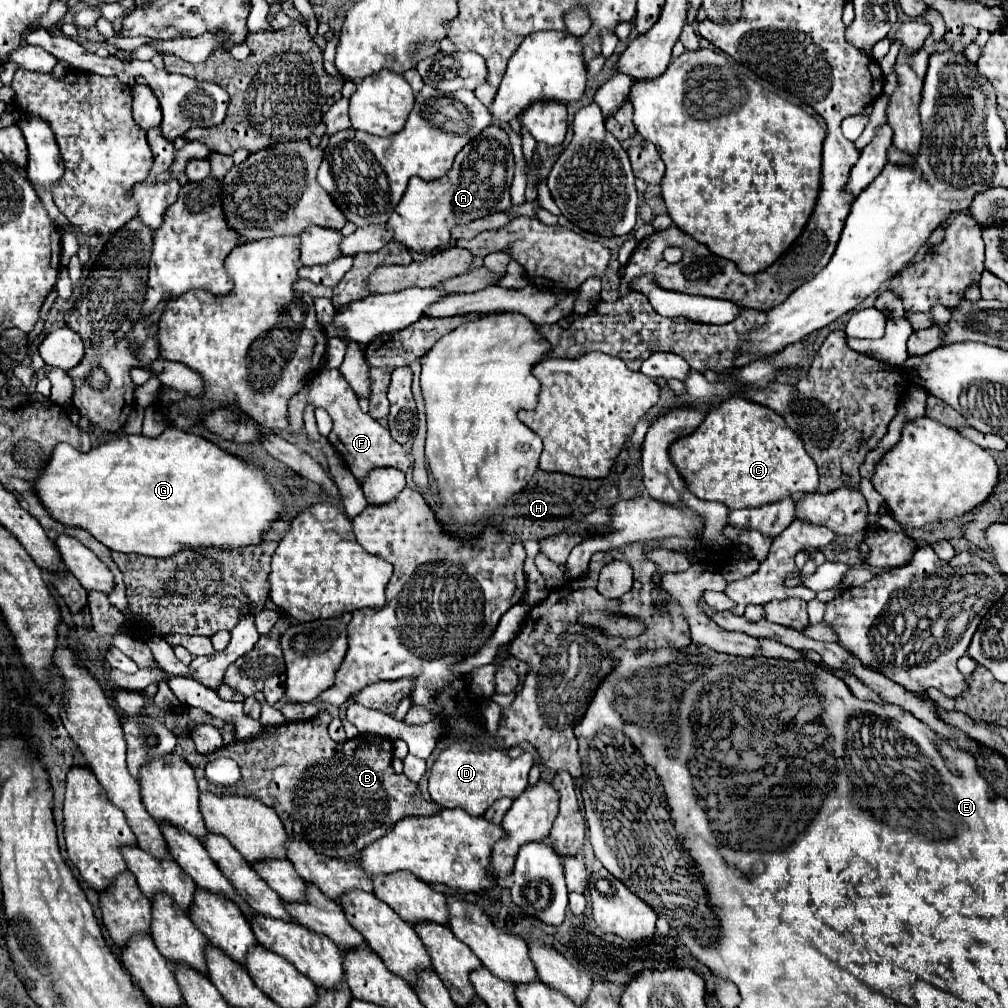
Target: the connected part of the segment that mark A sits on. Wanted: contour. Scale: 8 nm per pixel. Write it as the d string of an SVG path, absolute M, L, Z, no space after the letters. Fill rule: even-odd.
M492 123L456 155L454 167L442 179L422 181L420 177L412 177L386 227L394 233L394 241L402 243L406 249L416 253L432 253L438 247L448 245L452 227L468 225L470 221L490 213L508 211L512 207L512 177L514 157L508 135Z

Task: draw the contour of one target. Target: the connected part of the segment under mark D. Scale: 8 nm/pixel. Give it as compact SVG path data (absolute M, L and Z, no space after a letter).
M460 740L458 743L448 745L436 759L436 763L432 765L428 777L428 791L432 801L436 801L440 807L444 809L464 809L466 813L470 813L472 817L480 817L484 815L484 811L498 799L498 797L510 797L516 799L526 787L528 787L528 771L534 765L534 757L532 753L524 751L520 757L510 759L506 753L502 753L500 749L491 749L488 745L470 742L468 740Z

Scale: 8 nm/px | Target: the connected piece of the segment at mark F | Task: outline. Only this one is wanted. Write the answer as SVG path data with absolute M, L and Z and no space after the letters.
M322 369L310 385L306 385L300 393L296 393L290 403L288 403L288 431L298 435L304 429L304 409L306 405L320 407L332 417L332 431L328 435L328 441L336 447L336 451L342 455L344 463L352 471L358 483L362 483L370 471L382 469L382 467L396 467L400 471L410 469L410 459L408 453L400 443L396 443L388 429L380 425L376 419L372 419L368 413L362 413L358 407L358 397L352 391L352 387L346 383L344 375L338 369Z

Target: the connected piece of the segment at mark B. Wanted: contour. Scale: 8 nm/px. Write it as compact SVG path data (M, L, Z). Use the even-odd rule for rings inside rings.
M320 709L320 715L312 721L294 721L280 727L264 729L264 735L248 743L230 743L210 757L230 757L238 763L248 783L246 795L260 799L264 805L272 807L284 823L288 837L306 841L314 851L328 857L354 857L374 839L380 839L392 831L394 823L404 817L434 815L440 811L436 803L424 801L416 783L408 781L406 775L396 775L392 769L392 741L380 735L358 735L344 743L334 743L328 737L330 715Z

